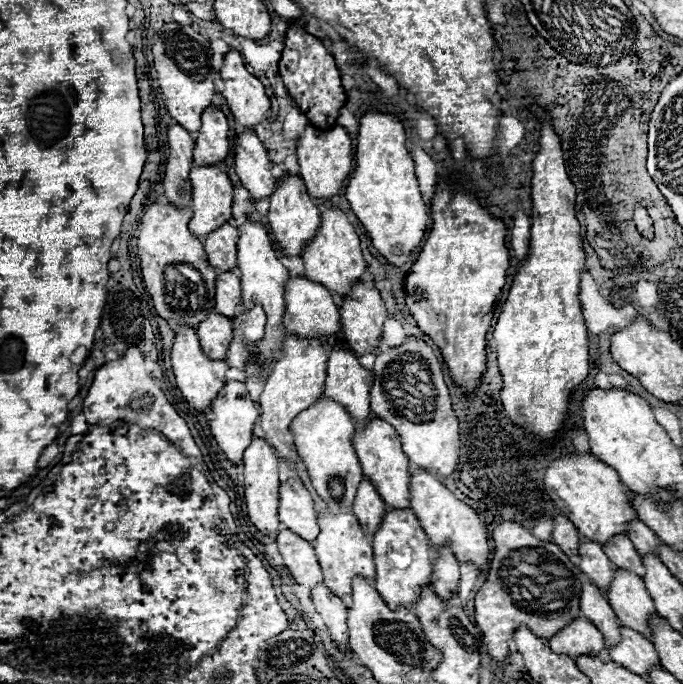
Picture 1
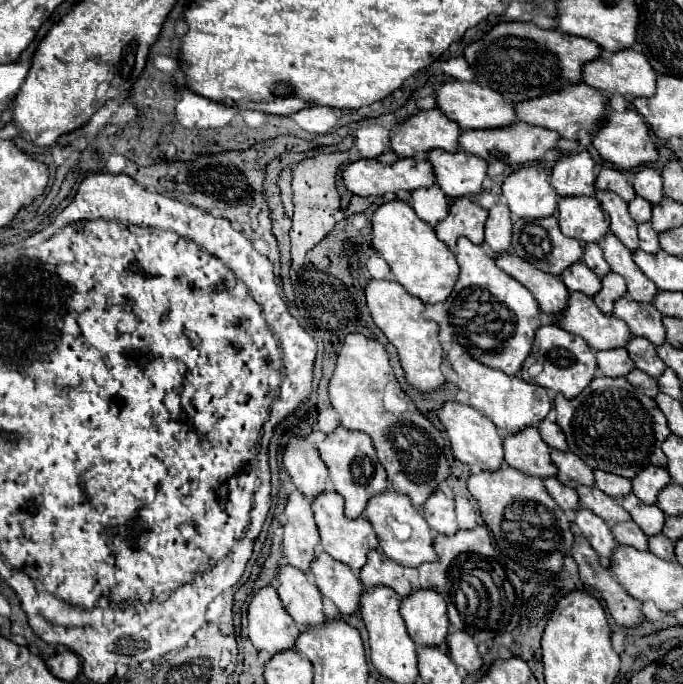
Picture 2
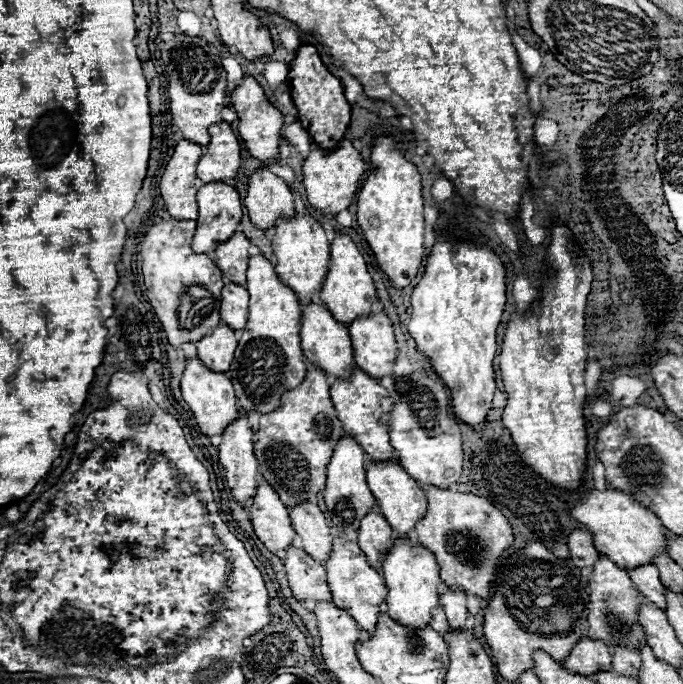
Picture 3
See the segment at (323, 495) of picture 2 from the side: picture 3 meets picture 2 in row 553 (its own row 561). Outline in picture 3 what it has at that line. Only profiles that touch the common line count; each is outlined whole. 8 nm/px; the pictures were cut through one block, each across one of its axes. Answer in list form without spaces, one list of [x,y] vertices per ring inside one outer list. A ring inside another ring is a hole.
[[[336,536],[332,540],[332,552],[330,552],[328,562],[324,566],[328,570],[328,584],[332,590],[332,602],[338,608],[348,610],[350,616],[362,626],[362,630],[372,632],[378,622],[378,612],[382,610],[380,604],[384,604],[384,598],[388,594],[382,574],[376,572],[368,564],[366,554],[358,548],[356,540],[344,540],[342,536]]]

